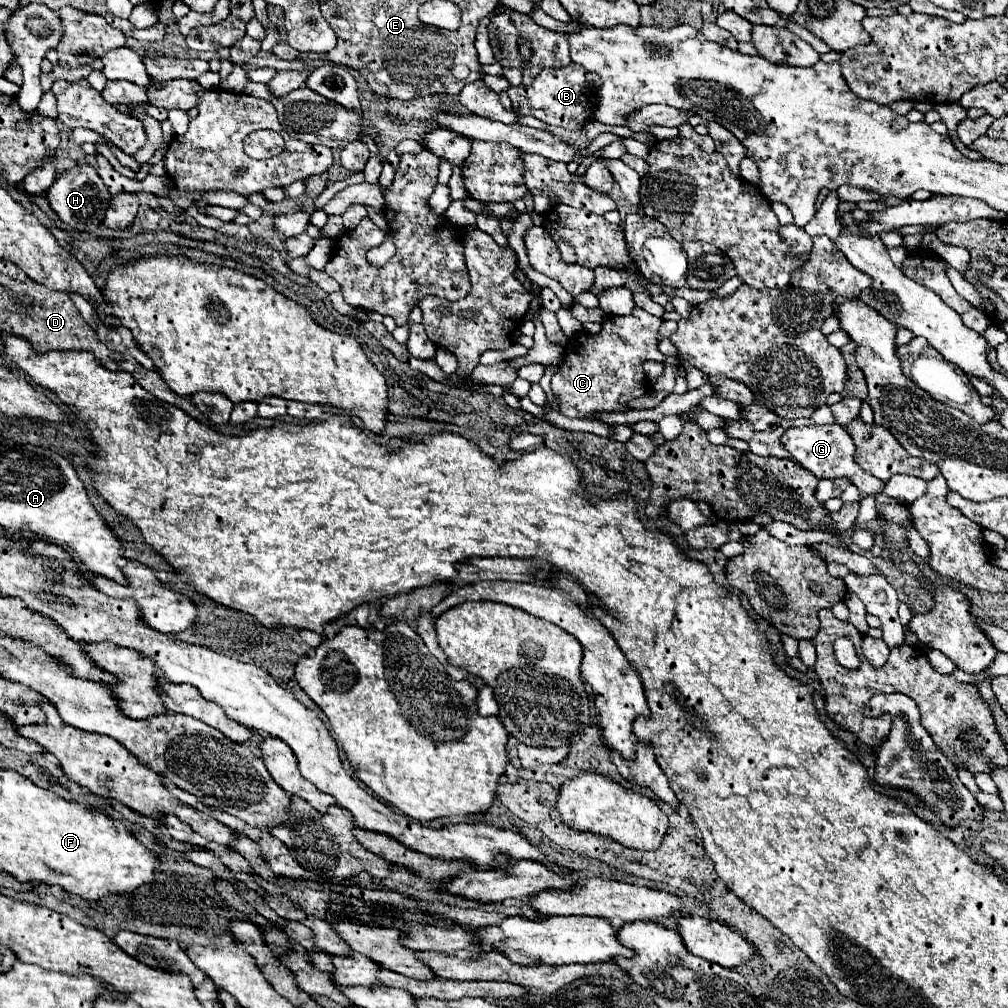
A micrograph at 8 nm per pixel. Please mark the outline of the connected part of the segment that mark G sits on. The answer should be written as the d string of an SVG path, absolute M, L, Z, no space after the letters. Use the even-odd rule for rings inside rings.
M830 423L830 425L806 425L806 427L790 427L784 433L784 445L786 449L792 453L792 457L806 467L808 471L812 471L818 479L838 479L838 477L846 477L850 479L850 483L854 483L862 497L870 495L870 493L880 493L884 489L884 483L880 479L876 479L874 475L868 475L866 471L860 471L860 465L854 463L854 443L852 437L848 435L846 427L840 427L838 423Z

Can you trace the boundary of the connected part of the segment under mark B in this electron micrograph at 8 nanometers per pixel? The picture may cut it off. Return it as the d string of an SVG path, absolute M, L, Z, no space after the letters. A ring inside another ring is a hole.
M570 63L568 67L560 69L542 69L532 85L518 85L506 89L506 95L510 97L514 111L520 115L532 115L548 125L558 125L570 131L578 131L586 121L594 119L594 105L596 105L596 91L586 85L584 79L584 67L576 67L576 63Z

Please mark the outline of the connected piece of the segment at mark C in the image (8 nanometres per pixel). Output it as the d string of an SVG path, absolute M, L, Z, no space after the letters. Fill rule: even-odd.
M634 307L630 315L626 317L608 317L602 323L602 331L598 335L580 333L568 339L564 345L564 361L552 377L552 391L560 401L560 413L566 417L578 417L578 419L594 419L598 413L612 413L612 411L628 411L628 401L638 399L648 393L650 381L646 379L642 371L642 361L652 359L662 363L666 355L658 351L658 327L662 325L662 319L646 313L640 307Z

